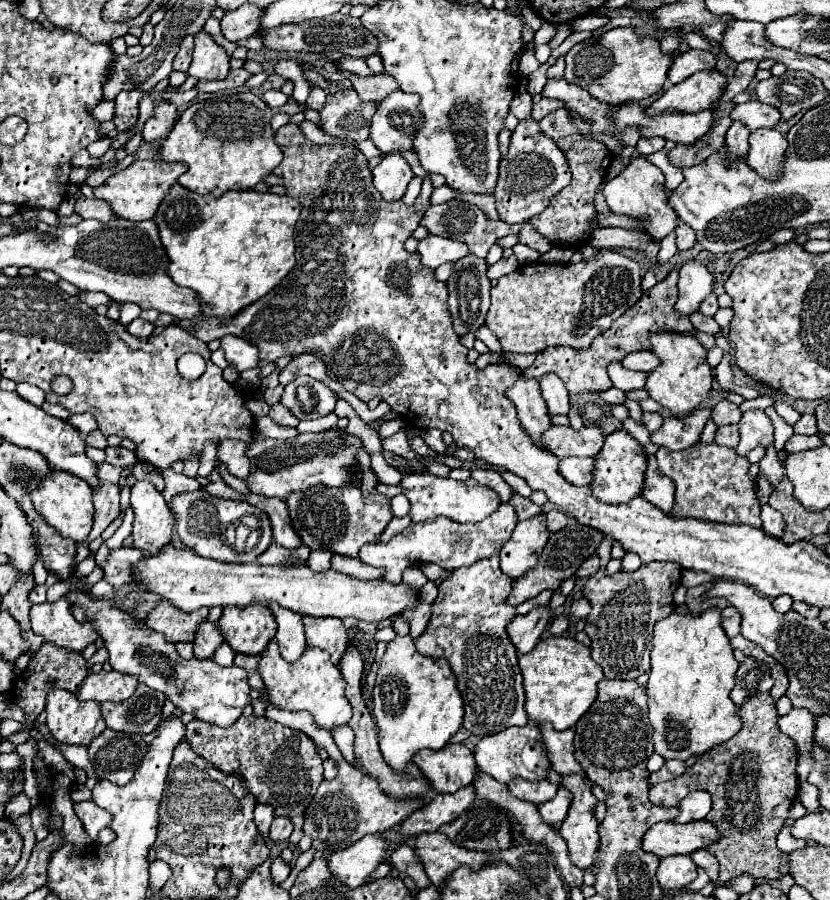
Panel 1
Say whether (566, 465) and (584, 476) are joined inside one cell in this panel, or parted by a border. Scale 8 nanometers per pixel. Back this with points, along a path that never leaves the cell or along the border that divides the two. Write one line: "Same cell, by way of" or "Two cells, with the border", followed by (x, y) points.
Same cell, by way of (575, 472)

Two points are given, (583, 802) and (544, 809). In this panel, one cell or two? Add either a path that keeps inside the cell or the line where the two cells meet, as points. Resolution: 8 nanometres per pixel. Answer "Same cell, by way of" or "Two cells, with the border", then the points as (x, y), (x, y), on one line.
Two cells, with the border (561, 824), (563, 823), (564, 818), (568, 815), (568, 810), (570, 809), (573, 800), (573, 794), (567, 788), (563, 787)

